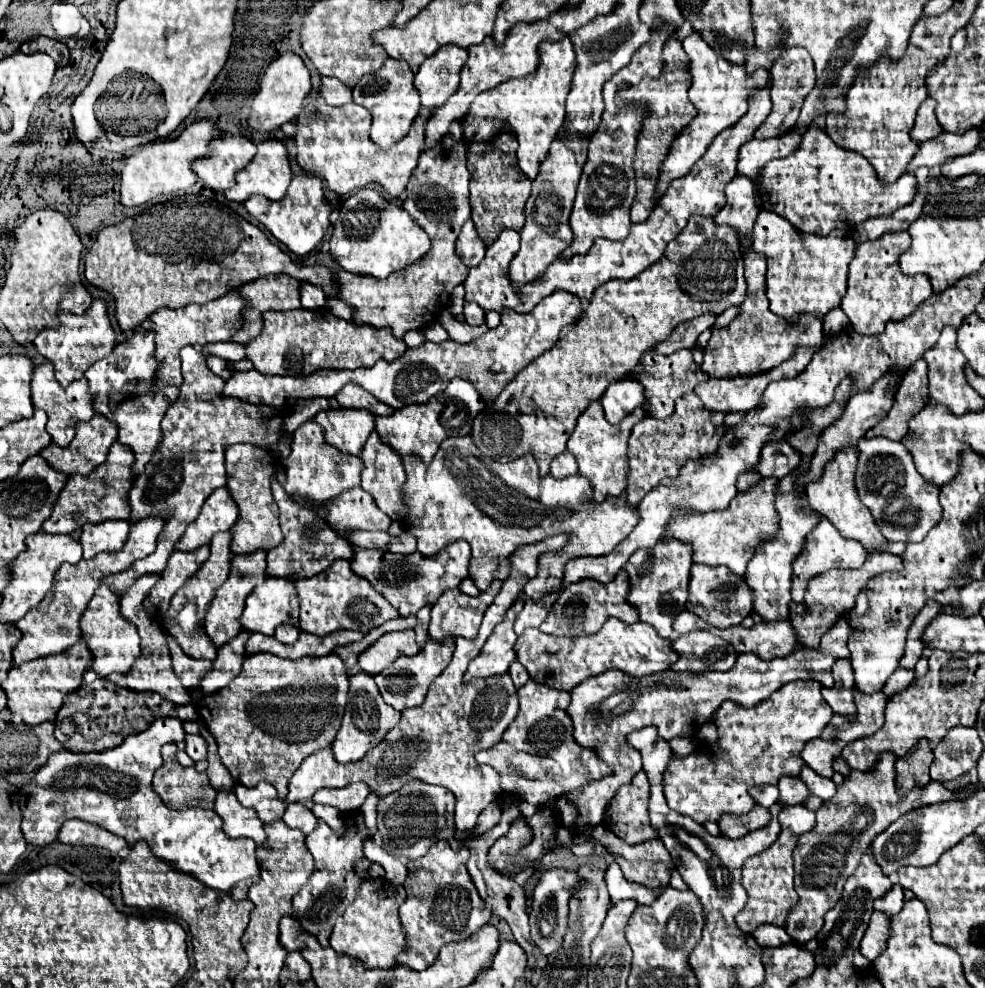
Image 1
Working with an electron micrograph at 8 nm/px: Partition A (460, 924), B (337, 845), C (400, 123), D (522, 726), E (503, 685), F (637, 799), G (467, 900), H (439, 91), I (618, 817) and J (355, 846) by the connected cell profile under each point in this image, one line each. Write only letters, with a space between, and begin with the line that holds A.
A G
B J
C
D
E
F I
H

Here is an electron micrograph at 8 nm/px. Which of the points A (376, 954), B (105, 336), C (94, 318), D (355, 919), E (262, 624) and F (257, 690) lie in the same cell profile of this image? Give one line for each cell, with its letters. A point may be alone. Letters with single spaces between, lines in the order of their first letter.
A D
B C
E
F

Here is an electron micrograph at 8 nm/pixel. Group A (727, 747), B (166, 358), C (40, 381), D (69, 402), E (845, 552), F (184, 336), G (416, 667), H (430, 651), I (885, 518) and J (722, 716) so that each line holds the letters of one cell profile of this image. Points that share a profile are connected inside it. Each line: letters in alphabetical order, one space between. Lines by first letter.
A J
B F
C D
E
G H
I

